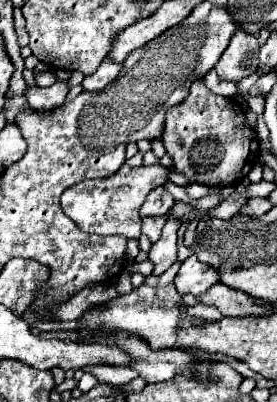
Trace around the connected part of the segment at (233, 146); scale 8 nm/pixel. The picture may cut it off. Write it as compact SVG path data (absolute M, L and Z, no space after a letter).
M202 78L194 80L190 94L178 106L168 108L162 142L164 142L166 152L174 160L174 170L184 174L190 182L198 182L198 184L206 184L206 186L230 186L230 184L238 182L240 178L244 178L250 172L250 168L260 158L256 132L254 132L254 128L246 126L246 114L244 114L242 106L234 98L224 98L224 96L216 96L214 92L210 92Z

